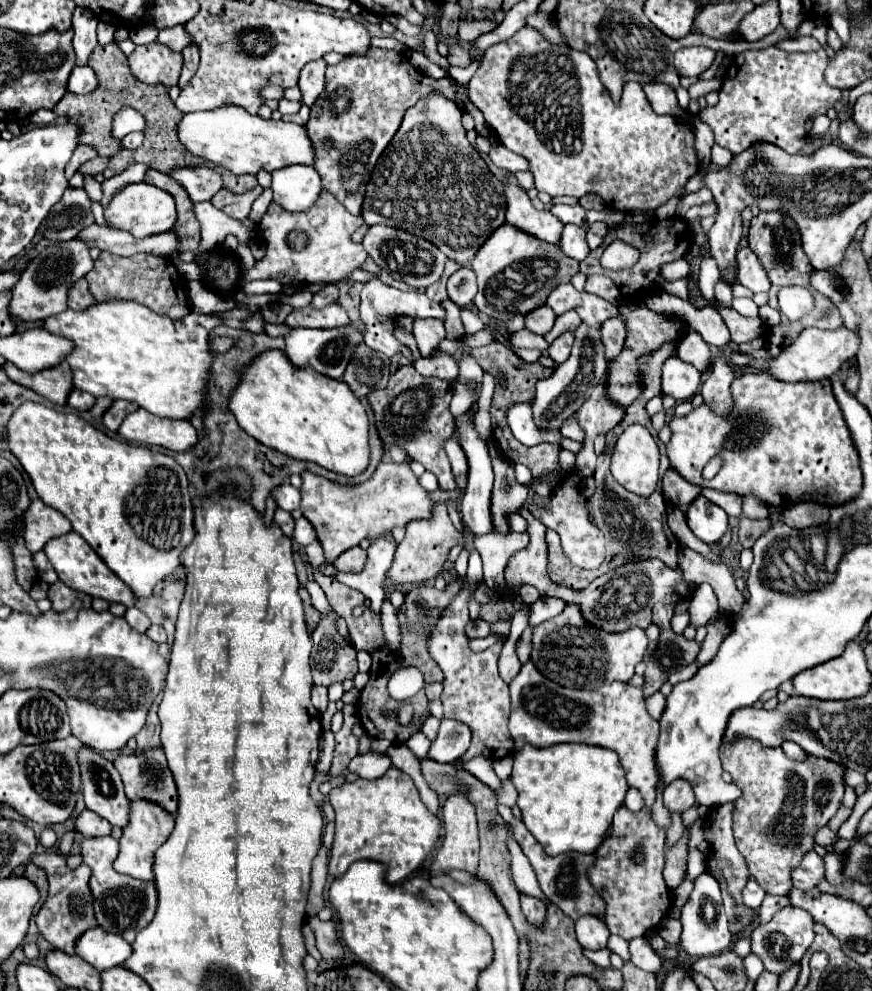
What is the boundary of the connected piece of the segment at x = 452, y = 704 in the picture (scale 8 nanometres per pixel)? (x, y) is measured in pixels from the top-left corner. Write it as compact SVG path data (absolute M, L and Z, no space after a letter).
M463 583L463 589L459 591L459 595L441 613L427 649L445 673L445 679L443 679L445 689L441 693L441 701L445 709L443 717L463 721L473 731L471 747L465 751L461 761L473 759L475 755L489 755L493 759L503 759L513 751L513 745L515 745L511 739L511 733L507 731L509 689L497 671L497 661L499 661L499 653L503 645L495 643L489 649L479 651L479 653L471 651L469 647L471 639L465 633L465 625L467 621L471 621L469 611L467 611L467 599L469 599L469 593Z

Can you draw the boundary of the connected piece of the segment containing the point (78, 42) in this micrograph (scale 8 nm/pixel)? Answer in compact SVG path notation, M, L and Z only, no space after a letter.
M75 7L71 29L73 29L73 49L77 55L77 65L87 65L91 51L97 47L97 35L95 35L97 23L99 19L95 19L91 11Z

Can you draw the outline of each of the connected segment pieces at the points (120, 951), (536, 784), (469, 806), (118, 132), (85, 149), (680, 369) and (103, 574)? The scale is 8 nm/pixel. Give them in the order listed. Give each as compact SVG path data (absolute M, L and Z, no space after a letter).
M93 927L75 941L75 955L97 971L105 971L125 963L125 959L131 955L131 945L121 935Z
M557 743L555 747L543 747L543 749L527 745L515 751L511 783L519 793L517 805L523 813L523 823L533 833L533 837L543 845L547 855L559 855L569 851L579 853L595 851L601 845L603 835L613 821L613 813L623 805L625 793L629 789L623 775L623 767L619 765L615 751L583 743Z
M461 793L451 795L443 805L443 825L445 825L445 835L437 851L437 857L431 863L431 875L445 875L449 869L461 869L467 871L469 875L475 875L479 861L479 839L477 839L477 819L473 803L467 801Z
M121 107L113 119L113 135L119 139L123 139L131 131L143 131L143 129L145 129L145 119L133 107Z
M79 145L77 151L73 153L73 157L69 159L67 167L65 167L65 177L71 179L73 173L75 173L85 161L89 161L89 159L93 159L93 157L97 157L97 149L95 149L95 147L91 147L91 145Z
M671 355L663 363L661 383L663 383L663 393L673 395L677 401L685 401L699 391L701 373L691 363L683 361L679 355Z
M71 531L71 535L63 535L59 539L53 539L51 543L47 543L47 547L43 547L45 555L49 557L51 565L55 567L59 579L69 585L75 591L83 591L91 597L101 597L109 603L123 603L127 607L131 607L135 603L135 595L131 593L131 589L99 559L99 555L89 547L87 541L83 541L83 537L75 531Z

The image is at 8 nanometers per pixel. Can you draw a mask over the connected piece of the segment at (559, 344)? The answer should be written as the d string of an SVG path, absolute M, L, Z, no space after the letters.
M565 331L563 335L559 335L551 345L549 345L549 357L555 359L557 363L563 363L569 353L571 353L571 345L573 345L573 331Z

